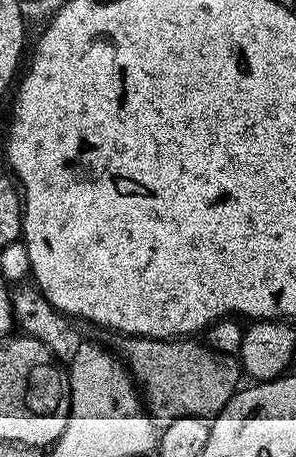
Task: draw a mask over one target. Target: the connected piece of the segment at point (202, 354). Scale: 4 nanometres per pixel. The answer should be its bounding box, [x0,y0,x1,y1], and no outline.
[124,336,243,420]

